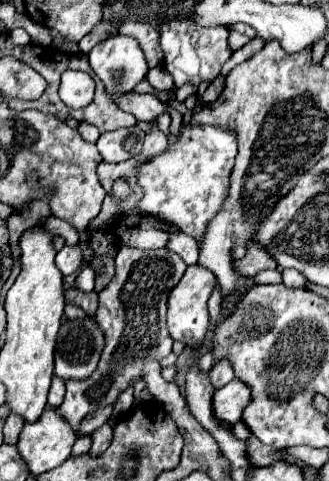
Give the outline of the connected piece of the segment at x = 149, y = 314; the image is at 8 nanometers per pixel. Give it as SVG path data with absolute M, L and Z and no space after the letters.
M122 246L116 254L116 276L98 294L100 310L96 312L96 324L104 334L104 350L98 368L80 382L66 382L66 398L60 404L60 414L70 422L72 430L78 428L80 420L98 408L110 406L118 396L144 374L144 362L162 362L172 354L174 340L166 328L168 294L180 282L186 272L186 262L172 250L140 250Z

